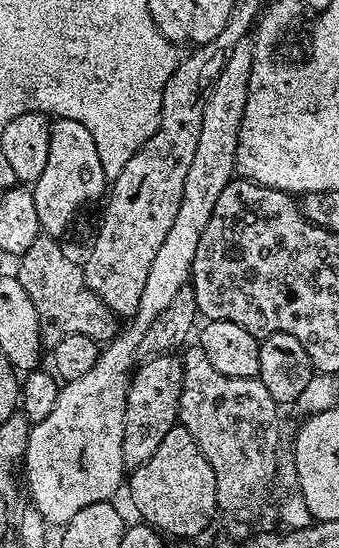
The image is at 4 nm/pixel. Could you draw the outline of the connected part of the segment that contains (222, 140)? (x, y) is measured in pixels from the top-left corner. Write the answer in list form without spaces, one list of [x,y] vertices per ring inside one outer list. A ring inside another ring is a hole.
[[[253,42],[237,43],[206,97],[200,138],[192,164],[189,165],[188,176],[185,177],[176,220],[156,251],[137,309],[129,318],[129,327],[123,326],[103,346],[96,364],[87,373],[59,388],[52,412],[43,421],[31,426],[26,454],[23,456],[24,479],[26,475],[33,506],[38,508],[42,519],[51,526],[65,526],[87,505],[109,502],[121,483],[123,486],[126,477],[123,435],[127,390],[135,366],[134,359],[137,360],[139,345],[156,317],[168,307],[179,289],[189,284],[200,236],[208,225],[217,198],[234,177],[239,127],[247,107],[251,73],[256,62],[254,51],[256,47]]]

